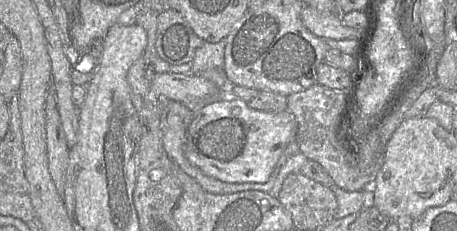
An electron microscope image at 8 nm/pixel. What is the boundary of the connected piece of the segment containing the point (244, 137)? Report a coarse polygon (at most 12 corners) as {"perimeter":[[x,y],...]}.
{"perimeter":[[240,98],[193,111],[184,155],[204,174],[264,183],[294,141],[288,109]]}

